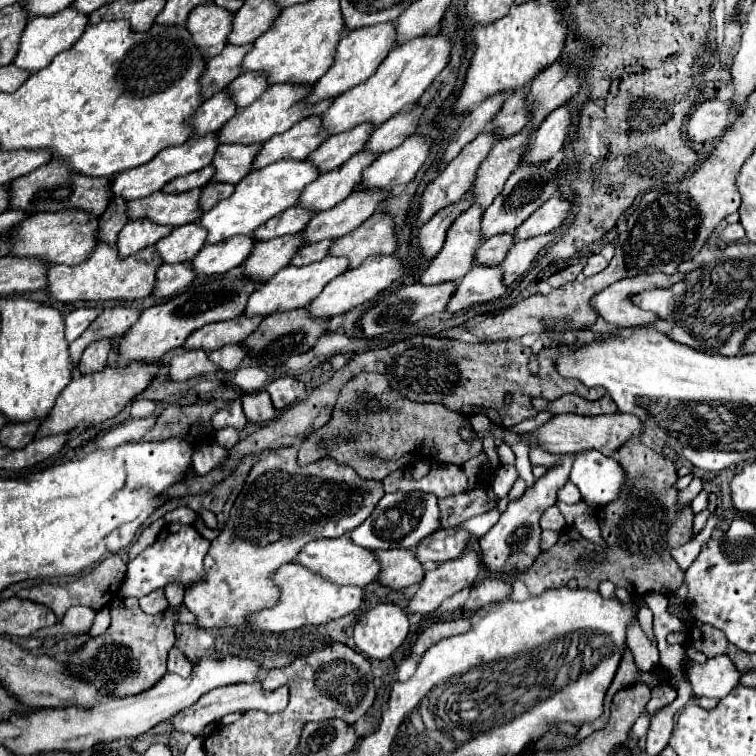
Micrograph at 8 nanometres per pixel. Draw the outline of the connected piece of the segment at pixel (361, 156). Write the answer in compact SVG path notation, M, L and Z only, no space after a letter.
M367 151L355 153L339 169L327 171L321 175L321 179L315 179L313 183L309 183L301 193L299 205L317 213L341 203L353 193L353 187L361 183L361 171L369 163L373 163L373 159L377 159L377 155L373 153L367 153Z

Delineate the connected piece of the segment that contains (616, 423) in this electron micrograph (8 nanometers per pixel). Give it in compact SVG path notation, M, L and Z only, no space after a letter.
M613 413L613 415L593 415L593 417L583 417L583 415L555 415L551 421L547 421L543 427L531 433L531 445L535 441L541 441L541 447L549 453L555 455L567 455L567 453L577 453L577 451L589 451L597 449L603 455L611 455L617 451L621 445L625 445L629 439L637 439L643 433L643 423L639 417L631 413Z

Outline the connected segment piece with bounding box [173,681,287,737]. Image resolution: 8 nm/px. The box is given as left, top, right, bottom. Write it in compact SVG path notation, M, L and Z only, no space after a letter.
M261 681L257 683L235 683L229 687L217 687L209 693L205 693L195 705L187 707L185 711L179 711L173 717L173 727L177 731L189 731L193 737L201 737L203 729L215 721L225 717L227 713L235 713L235 711L249 711L249 709L261 709L265 713L279 713L283 707L287 705L287 687L279 687L275 691L265 691L261 687Z

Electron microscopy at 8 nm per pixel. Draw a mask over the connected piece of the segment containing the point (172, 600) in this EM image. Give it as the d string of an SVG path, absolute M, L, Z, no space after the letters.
M169 584L164 588L164 593L170 606L179 606L183 603L185 589L181 585Z

